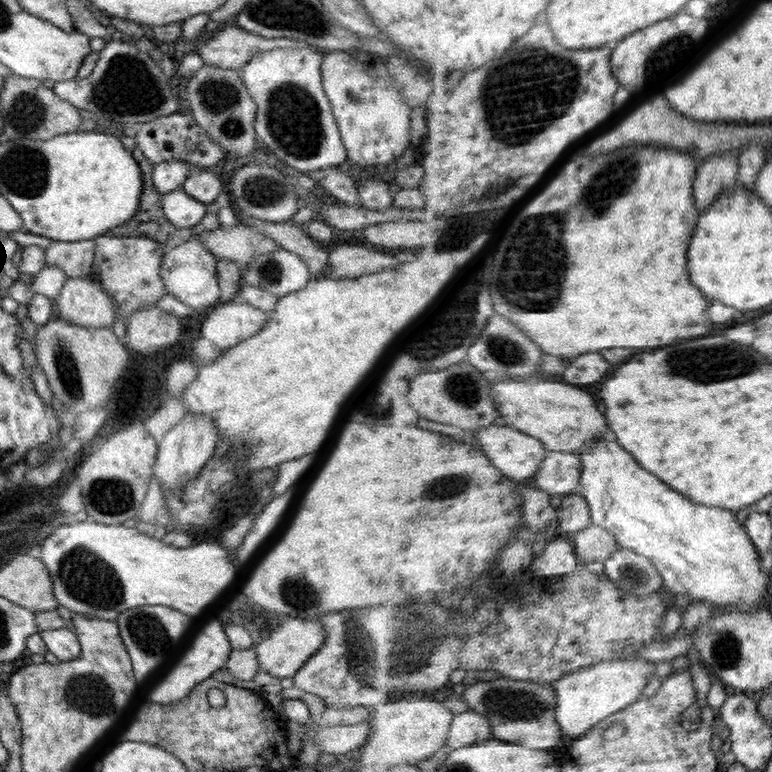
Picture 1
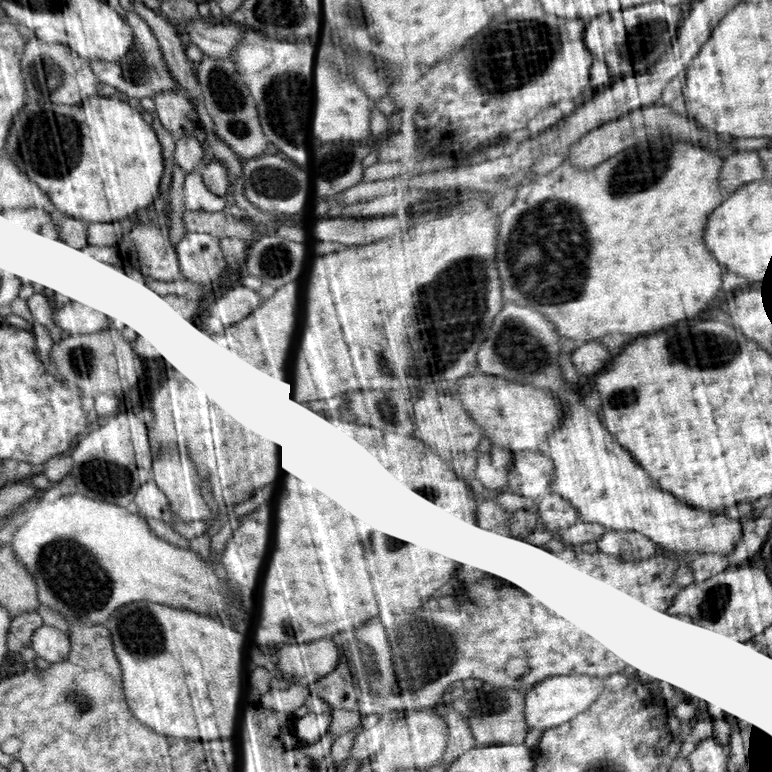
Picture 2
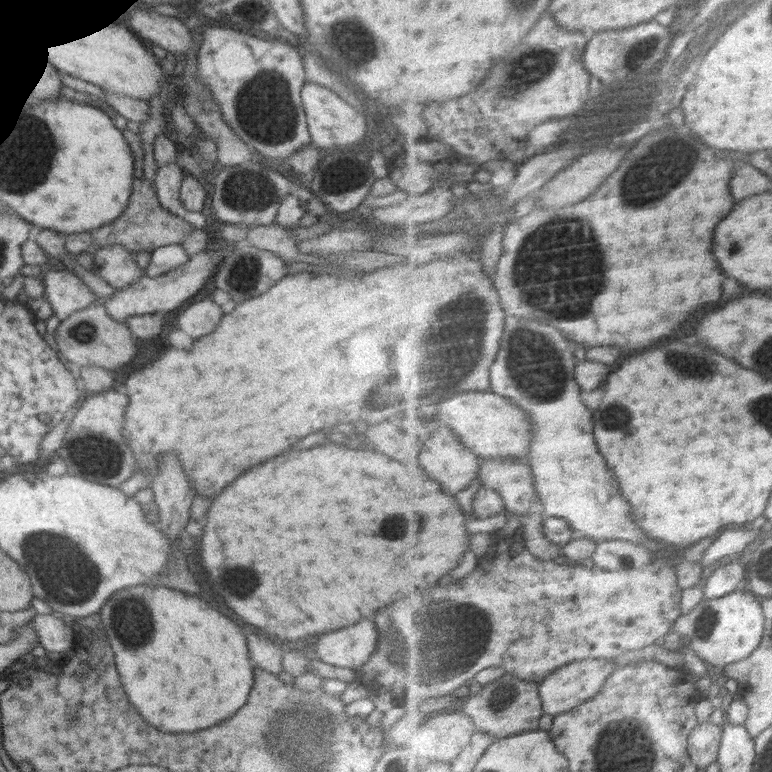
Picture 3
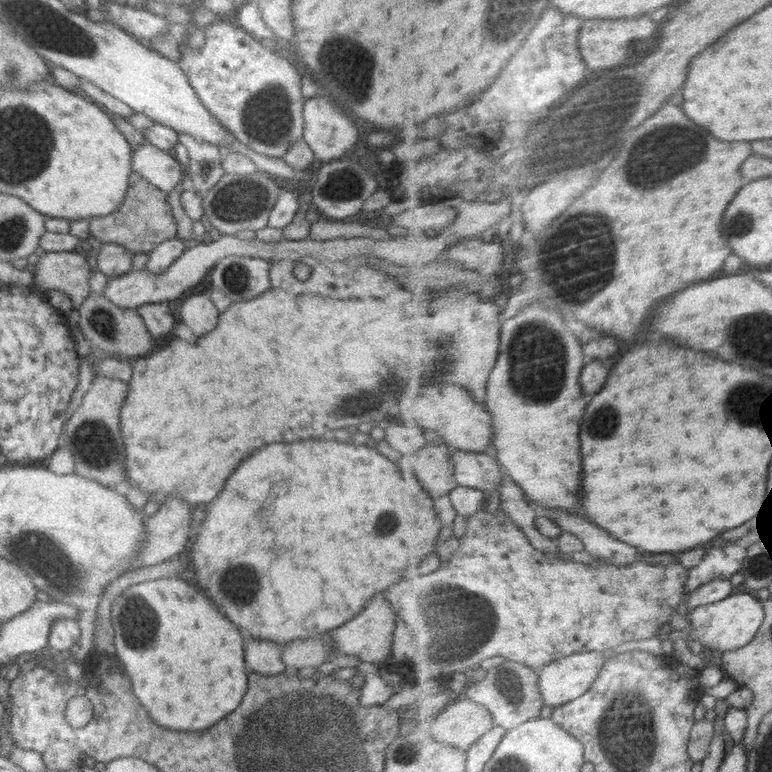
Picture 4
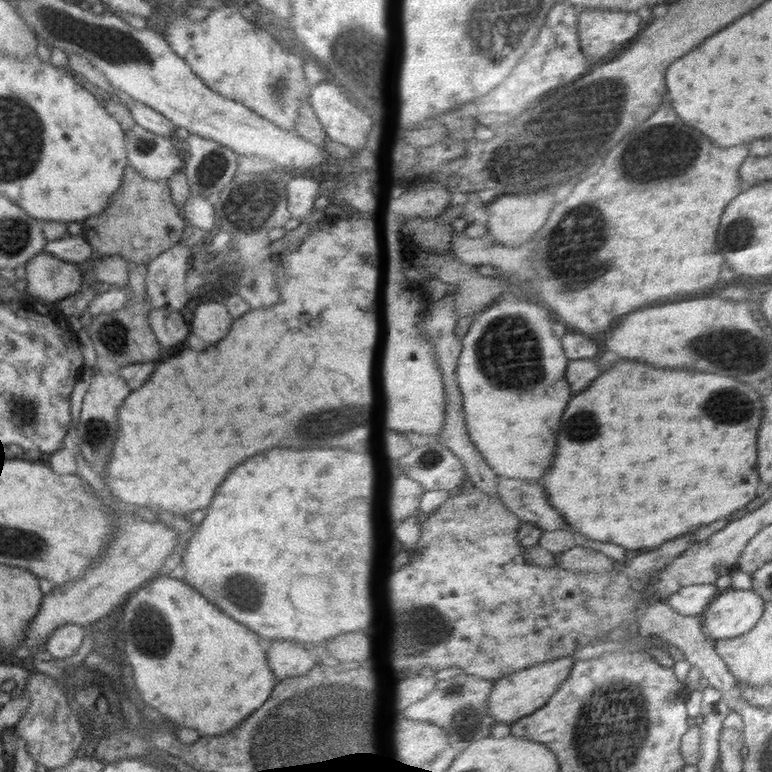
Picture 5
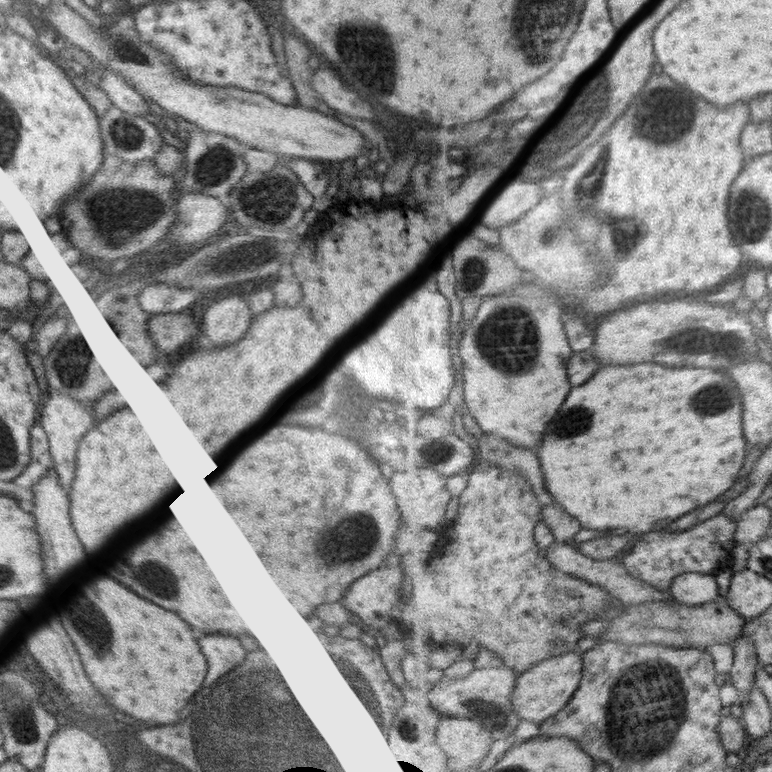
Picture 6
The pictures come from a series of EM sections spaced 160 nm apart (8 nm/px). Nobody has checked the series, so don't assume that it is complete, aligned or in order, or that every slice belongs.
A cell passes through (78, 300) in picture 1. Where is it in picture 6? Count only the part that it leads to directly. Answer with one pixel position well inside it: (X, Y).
(7, 286)

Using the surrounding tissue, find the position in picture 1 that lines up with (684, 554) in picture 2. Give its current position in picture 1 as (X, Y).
(687, 574)

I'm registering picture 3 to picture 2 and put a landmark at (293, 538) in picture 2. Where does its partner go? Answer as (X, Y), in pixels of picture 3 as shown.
(327, 516)

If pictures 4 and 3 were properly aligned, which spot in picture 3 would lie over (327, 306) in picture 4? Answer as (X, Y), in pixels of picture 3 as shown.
(330, 302)

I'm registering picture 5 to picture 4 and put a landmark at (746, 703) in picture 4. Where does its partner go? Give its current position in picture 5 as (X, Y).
(742, 707)

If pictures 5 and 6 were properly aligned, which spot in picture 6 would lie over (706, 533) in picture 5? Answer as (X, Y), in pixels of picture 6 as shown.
(704, 518)

